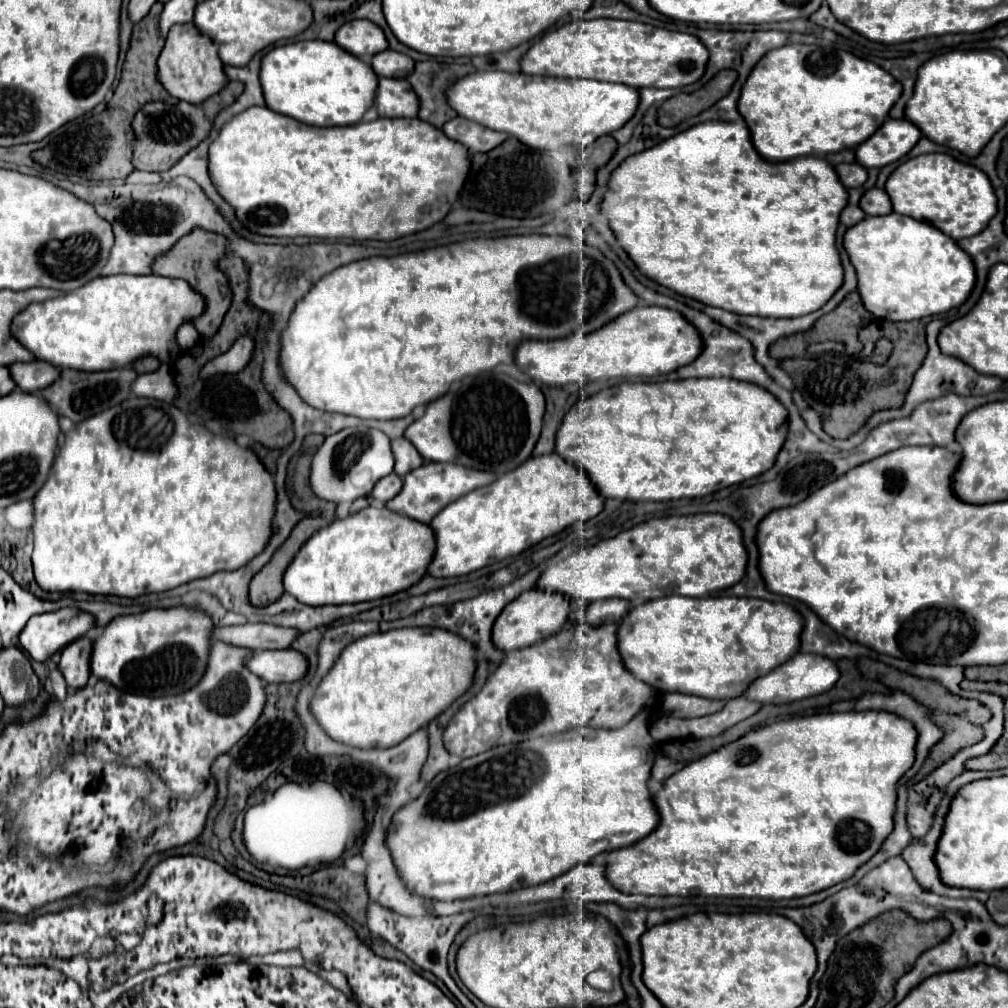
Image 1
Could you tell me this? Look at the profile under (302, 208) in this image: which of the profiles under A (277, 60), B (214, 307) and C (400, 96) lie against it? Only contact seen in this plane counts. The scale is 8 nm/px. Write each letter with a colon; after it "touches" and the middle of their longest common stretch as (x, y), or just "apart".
A: touches (311, 124)
B: apart
C: touches (397, 117)

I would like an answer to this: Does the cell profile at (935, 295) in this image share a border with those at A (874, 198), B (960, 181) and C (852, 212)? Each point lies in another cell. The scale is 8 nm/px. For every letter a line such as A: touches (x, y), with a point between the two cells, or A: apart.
A: touches (879, 215)
B: touches (927, 223)
C: touches (857, 222)

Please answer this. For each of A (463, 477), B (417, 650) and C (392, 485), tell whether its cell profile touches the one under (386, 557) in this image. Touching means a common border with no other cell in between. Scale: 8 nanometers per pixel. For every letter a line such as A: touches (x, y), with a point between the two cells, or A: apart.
A: touches (405, 515)
B: apart
C: touches (378, 503)

